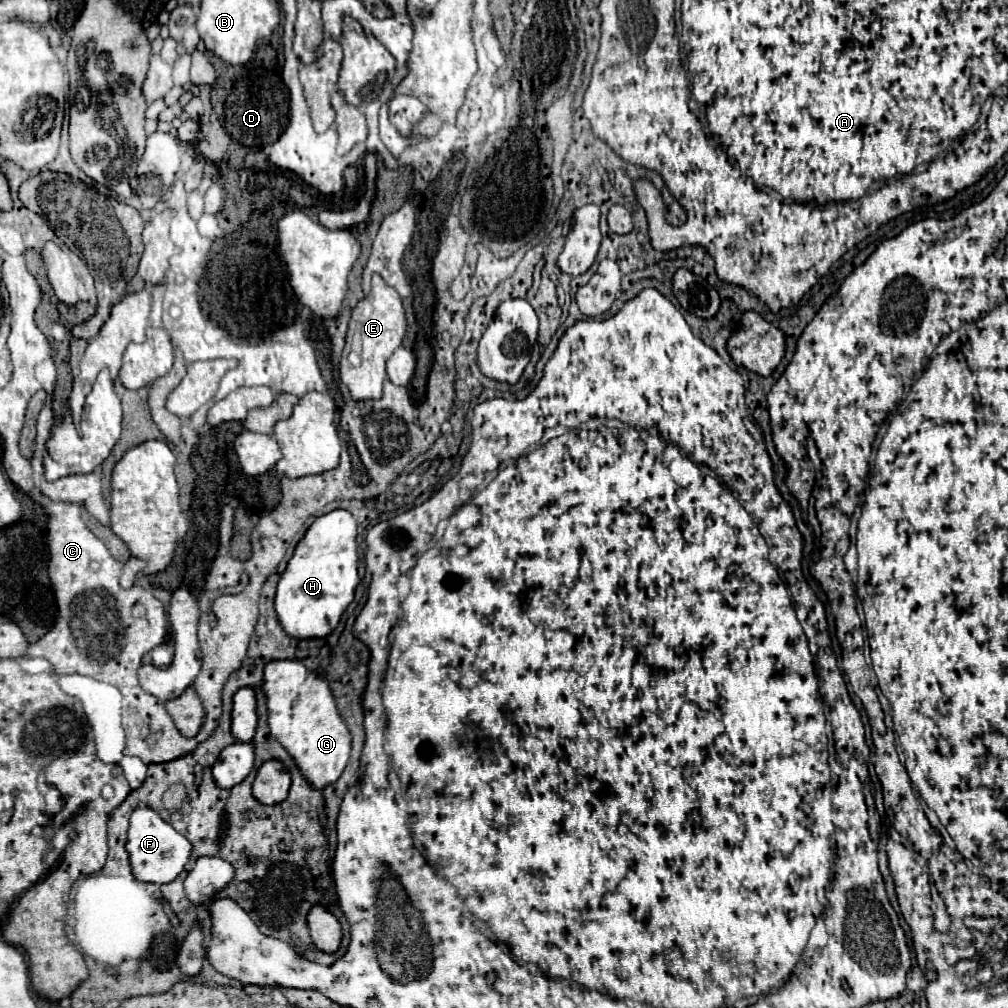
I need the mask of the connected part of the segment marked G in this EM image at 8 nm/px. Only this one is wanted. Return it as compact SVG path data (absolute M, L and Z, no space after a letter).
M276 659L264 665L262 691L266 695L268 727L272 737L292 755L294 763L314 789L338 781L350 757L350 731L342 721L326 679L292 659Z

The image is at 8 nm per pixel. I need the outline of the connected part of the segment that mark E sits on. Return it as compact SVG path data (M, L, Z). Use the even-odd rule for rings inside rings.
M372 275L372 291L352 309L346 345L340 357L340 381L348 387L356 401L382 397L382 383L386 379L384 365L394 349L402 345L404 335L406 317L400 295L390 285L386 285L380 275Z

